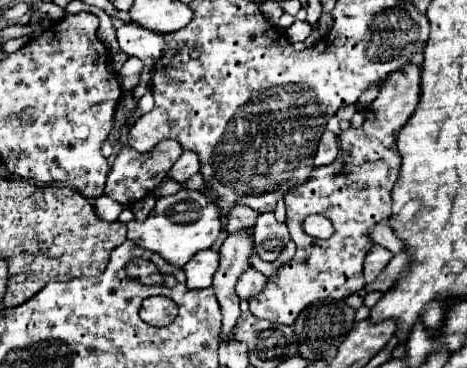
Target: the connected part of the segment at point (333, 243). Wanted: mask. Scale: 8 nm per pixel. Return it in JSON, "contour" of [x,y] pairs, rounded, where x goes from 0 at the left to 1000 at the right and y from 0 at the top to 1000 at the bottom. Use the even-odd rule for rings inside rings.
{"contour":[[[867,177],[867,188],[837,198],[824,226],[812,231],[807,269],[782,302],[782,334],[769,351],[752,345],[730,361],[730,427],[722,427],[709,448],[675,454],[649,503],[610,530],[610,606],[636,666],[636,688],[619,715],[602,720],[580,753],[572,753],[572,774],[559,796],[550,796],[550,807],[533,813],[533,840],[546,861],[627,883],[645,840],[653,840],[666,818],[696,807],[739,813],[782,780],[777,704],[803,666],[790,644],[790,622],[803,606],[833,595],[837,514],[859,459],[850,361],[897,280],[897,209],[901,182],[893,177]],[[730,454],[743,459],[743,470],[730,470]],[[670,579],[696,584],[713,606],[717,633],[704,649],[687,655],[649,633],[649,601]]]}

